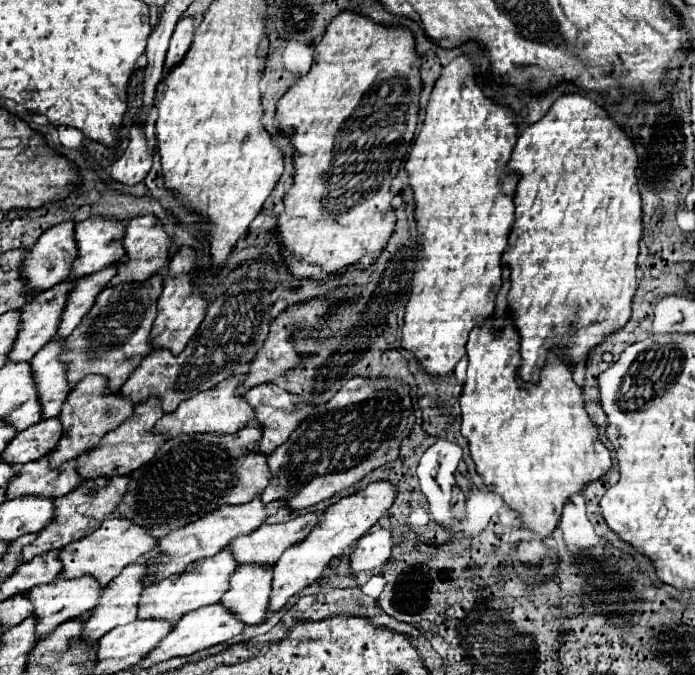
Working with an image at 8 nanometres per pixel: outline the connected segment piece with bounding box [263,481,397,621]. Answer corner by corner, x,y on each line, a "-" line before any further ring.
375,481
375,483
369,483
363,491
357,491
355,495
343,497
337,503
329,505
323,511
323,515
319,517
319,521
313,527
313,531
309,533
309,537
305,537
305,541
301,541
297,545
291,545
279,557
279,561
273,569
271,599
269,599
269,609
267,609
263,621
271,619
273,613
283,609
285,603
289,601
289,597
293,597
307,585
315,583
323,575
321,571
325,571
333,559
341,557
345,553
345,549
349,549
357,539
361,539
385,515
385,511
393,505
395,495
397,495
395,485
391,485
387,481

